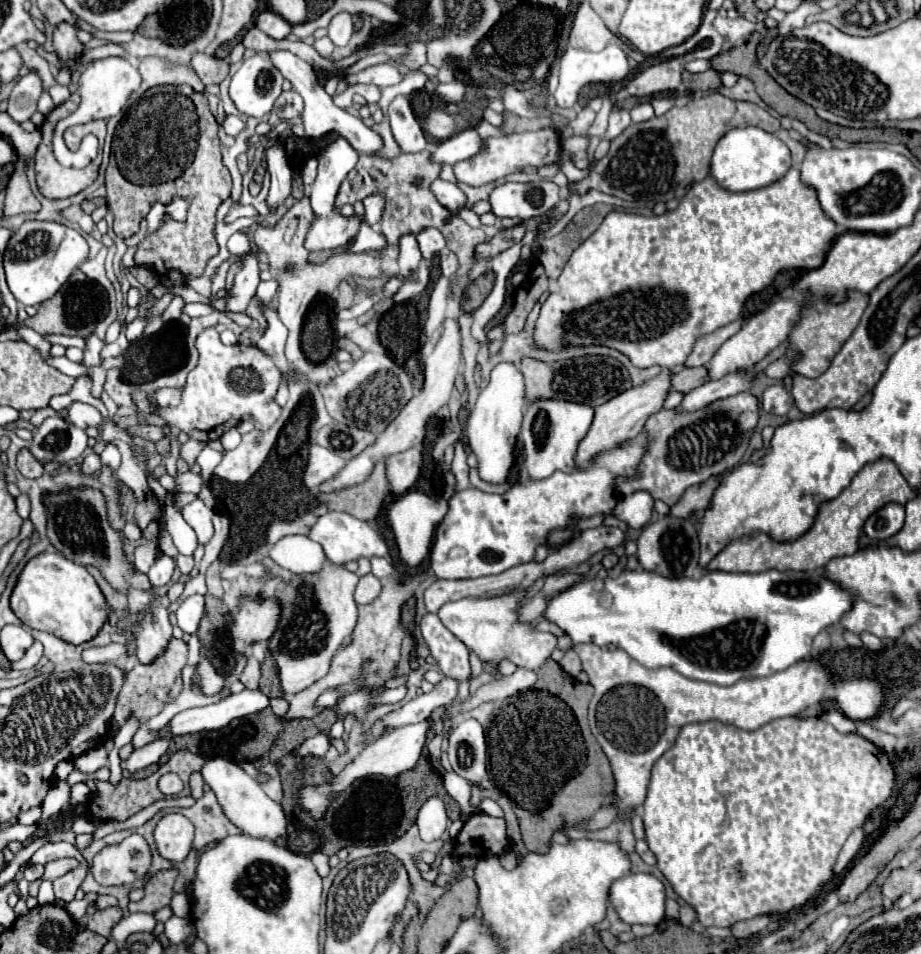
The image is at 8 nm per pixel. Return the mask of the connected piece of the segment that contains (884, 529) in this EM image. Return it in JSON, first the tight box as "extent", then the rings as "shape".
{"extent":[863,504,905,540],"shape":[[[887,504],[885,508],[869,516],[869,520],[863,526],[863,532],[871,540],[885,540],[897,534],[903,522],[905,522],[905,508],[901,504]]]}

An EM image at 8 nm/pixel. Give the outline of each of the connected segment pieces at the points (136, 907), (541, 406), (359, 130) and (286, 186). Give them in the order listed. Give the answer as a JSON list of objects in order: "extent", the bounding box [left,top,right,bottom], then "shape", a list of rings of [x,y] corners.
[{"extent":[129,870,177,914],"shape":[[[161,870],[149,878],[145,884],[145,896],[139,902],[129,902],[129,912],[147,912],[155,914],[163,906],[169,906],[173,898],[173,882],[175,882],[177,870]]]},{"extent":[521,400,593,480],"shape":[[[535,400],[527,406],[521,426],[521,442],[525,452],[527,472],[533,480],[547,478],[555,470],[573,472],[577,466],[573,464],[573,456],[579,440],[587,434],[593,422],[593,408],[587,404],[567,402],[567,400]]]},{"extent":[271,50,383,156],"shape":[[[277,50],[277,52],[271,52],[271,62],[273,66],[283,74],[283,78],[287,78],[291,84],[293,84],[293,90],[297,90],[303,100],[305,100],[305,110],[303,110],[303,126],[305,126],[305,134],[309,138],[319,138],[323,134],[329,134],[329,132],[335,132],[339,136],[343,136],[359,154],[367,154],[367,156],[381,156],[381,148],[383,148],[383,138],[369,126],[365,126],[365,122],[357,116],[357,114],[351,114],[343,108],[337,108],[331,100],[331,96],[323,90],[323,86],[319,84],[317,80],[317,74],[315,70],[303,62],[299,56],[291,54],[291,52],[285,52],[285,50]]]},{"extent":[265,140,291,208],"shape":[[[275,140],[269,148],[265,148],[267,170],[271,174],[271,190],[267,202],[271,208],[277,208],[291,194],[291,168],[287,164],[285,144]]]}]

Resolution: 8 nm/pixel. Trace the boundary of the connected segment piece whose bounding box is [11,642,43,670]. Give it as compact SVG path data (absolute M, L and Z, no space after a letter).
M33 642L33 646L25 652L25 656L23 656L21 660L13 662L11 668L13 668L13 670L29 670L29 668L33 668L33 666L41 660L41 656L43 656L43 646L41 646L41 642Z

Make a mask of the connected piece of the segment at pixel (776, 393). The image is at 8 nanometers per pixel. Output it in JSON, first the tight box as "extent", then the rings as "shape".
{"extent":[761,384,791,414],"shape":[[[773,384],[769,386],[765,392],[763,392],[763,398],[761,398],[761,406],[765,412],[771,412],[771,414],[787,414],[789,412],[789,406],[791,406],[791,398],[787,394],[787,390],[781,386],[781,384]]]}

